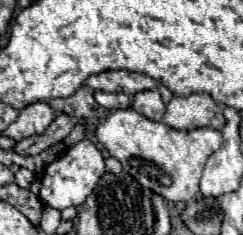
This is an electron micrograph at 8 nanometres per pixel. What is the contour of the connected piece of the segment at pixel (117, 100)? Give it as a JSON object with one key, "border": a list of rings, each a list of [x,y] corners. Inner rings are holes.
{"border":[[[95,91],[95,99],[105,109],[127,109],[133,103],[133,99],[125,93],[107,93],[107,91]]]}

